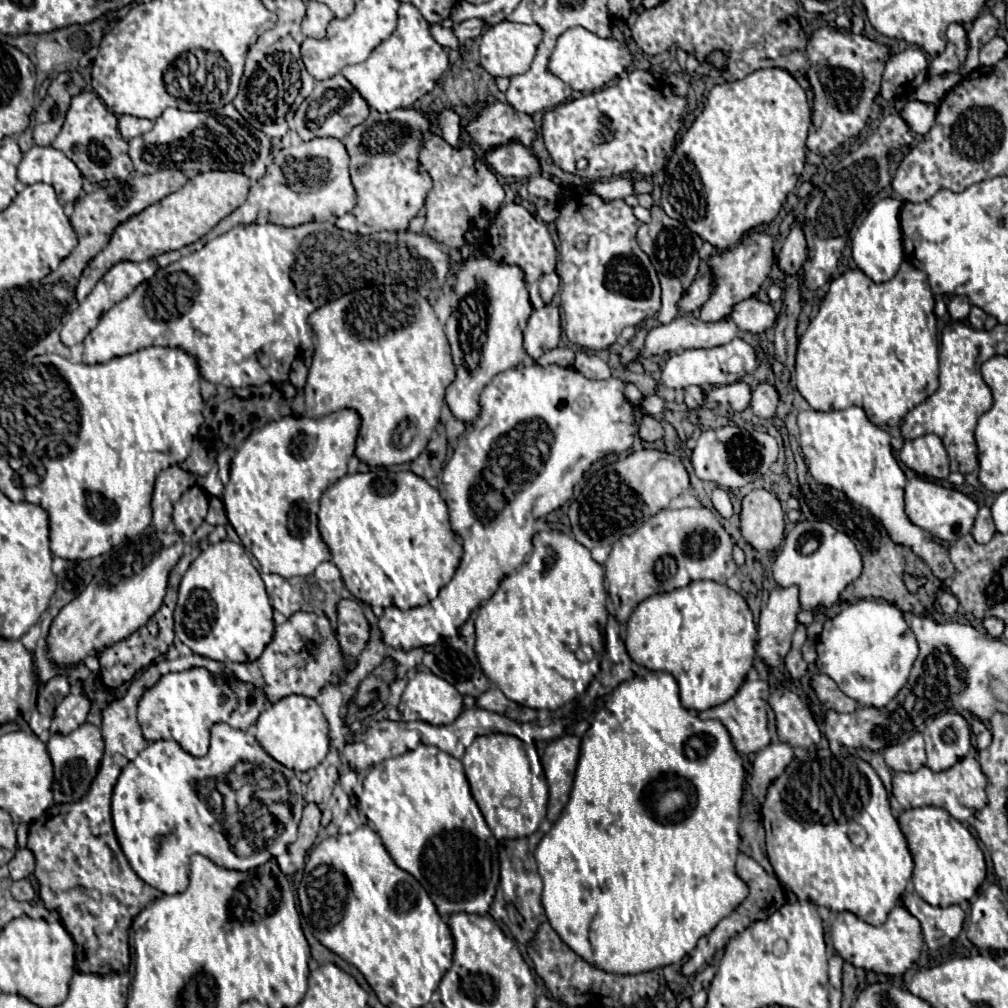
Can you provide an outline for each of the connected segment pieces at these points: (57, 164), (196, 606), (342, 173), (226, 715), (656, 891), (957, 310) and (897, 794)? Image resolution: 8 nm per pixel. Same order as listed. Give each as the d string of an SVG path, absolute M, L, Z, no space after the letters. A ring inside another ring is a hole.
M32 146L20 166L18 180L22 184L52 184L60 202L72 202L82 192L82 174L76 164L52 146Z
M204 522L192 536L190 548L194 547L200 550L200 554L190 564L180 582L178 604L174 610L176 636L196 654L210 660L218 662L256 660L274 634L272 606L264 582L260 578L260 572L254 568L246 548L226 538L224 526L212 526ZM212 622L214 626L210 630ZM208 632L210 636L200 638Z
M314 138L310 142L302 142L300 146L282 148L278 152L278 156L274 158L274 164L268 170L268 176L264 176L260 182L270 190L270 196L272 196L270 208L268 208L268 220L272 224L280 224L280 226L300 226L300 224L306 224L312 220L316 220L316 222L334 220L334 218L340 218L346 212L350 212L356 206L356 192L350 182L348 164L350 164L350 156L348 156L344 144L336 138Z
M190 668L162 676L138 702L138 722L146 740L176 740L188 754L204 756L210 744L210 726L226 722L236 730L248 730L266 704L264 692L248 682L222 680L206 668Z
M648 672L646 676L636 676L636 678L628 680L628 682L622 682L610 694L610 698L604 702L604 706L594 714L590 728L582 736L580 760L578 760L578 768L576 768L576 774L574 774L574 786L572 786L572 792L570 792L570 800L568 800L566 808L562 810L560 818L552 824L550 832L544 834L544 838L540 840L540 844L538 844L536 852L534 852L534 858L536 858L536 864L538 864L538 874L540 874L542 884L544 884L542 906L544 906L544 912L546 912L546 918L548 918L550 926L564 940L564 944L568 944L578 956L588 960L588 964L592 964L594 968L600 968L604 972L616 972L616 974L640 974L640 972L664 968L668 964L680 962L686 954L690 954L694 950L696 942L702 936L706 936L708 932L712 932L712 928L722 918L726 918L748 896L748 886L734 872L734 864L736 864L739 853L740 809L744 775L742 758L734 750L732 740L730 740L728 730L724 728L724 724L720 724L720 720L700 720L696 713L694 714L684 708L680 704L678 684L676 684L672 674L668 674L668 672ZM692 740L698 740L704 746L700 748L700 754L696 752L694 758L688 758L686 748L688 748L688 744ZM670 776L684 776L696 788L696 806L694 806L694 810L686 818L682 818L680 822L674 822L674 824L660 822L654 816L654 812L648 808L646 800L644 800L644 794L648 792L652 782L660 780L660 778L670 778Z
M954 296L948 304L948 312L954 320L966 320L970 312L970 302L966 296Z
M966 756L958 760L952 768L944 772L932 772L928 766L922 766L916 772L900 772L892 778L892 806L900 810L916 808L916 806L938 806L950 812L952 818L964 822L974 812L982 810L988 802L986 798L986 776L974 756Z

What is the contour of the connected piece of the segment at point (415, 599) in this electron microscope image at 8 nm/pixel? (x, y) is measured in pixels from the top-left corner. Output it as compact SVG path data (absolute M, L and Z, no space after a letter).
M360 472L340 478L322 494L318 530L346 588L354 598L374 608L398 606L400 610L408 610L428 604L454 576L462 556L462 540L450 528L446 502L440 498L436 488L412 472L396 472L392 476Z

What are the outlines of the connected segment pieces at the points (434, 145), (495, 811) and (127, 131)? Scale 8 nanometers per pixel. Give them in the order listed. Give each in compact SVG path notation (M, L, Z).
M428 132L424 144L420 144L420 172L428 172L432 178L432 190L424 202L426 222L422 234L444 248L462 248L464 232L472 226L472 220L482 216L488 208L490 212L496 212L504 200L504 190L496 174L472 148L454 148L434 132Z
M508 734L478 736L472 746L466 748L462 764L472 796L498 840L524 838L540 826L540 820L546 817L549 791L535 744L526 744Z
M120 116L118 118L118 130L120 130L124 140L142 136L150 128L152 128L152 122L146 120L146 118L136 118L136 116Z

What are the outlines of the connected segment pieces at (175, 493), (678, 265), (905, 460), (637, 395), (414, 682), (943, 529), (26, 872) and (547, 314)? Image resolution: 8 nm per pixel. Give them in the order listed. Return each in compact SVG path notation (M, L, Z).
M170 466L162 470L156 478L152 510L154 510L154 526L156 530L164 530L172 524L172 508L180 500L180 496L196 484L196 476L182 470L180 466Z
M652 206L650 212L652 212L652 222L642 224L638 228L638 244L650 256L658 272L662 284L662 308L658 312L658 320L662 324L668 324L678 316L678 300L682 298L686 288L694 282L700 264L698 250L702 246L702 240L692 230L688 230L688 226L680 224L678 220L672 220L660 206Z
M934 434L904 442L898 456L900 456L902 464L906 464L916 474L936 478L936 480L946 480L950 474L946 448L944 448L942 440Z
M626 382L626 388L624 388L624 398L630 402L630 404L634 404L634 406L640 406L640 402L642 402L642 392L632 384L632 382Z
M420 670L408 682L402 702L401 719L404 722L424 721L428 724L450 724L462 712L462 694L444 678L428 670Z
M914 476L908 480L906 490L904 490L904 502L906 502L906 514L910 518L912 524L916 524L918 528L922 528L924 532L954 542L960 536L966 536L972 530L978 506L976 502L972 502L966 494L954 490L954 488L944 488L936 482L930 482L926 478Z
M18 848L14 858L8 862L10 868L10 878L12 880L22 880L28 878L34 872L34 856L28 848Z
M546 304L544 308L534 309L524 330L524 350L530 358L538 360L546 350L560 344L560 314L558 306Z

